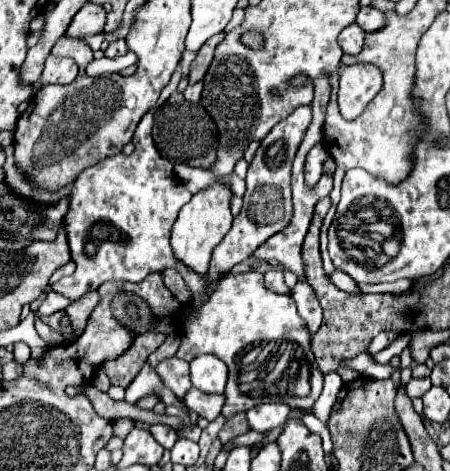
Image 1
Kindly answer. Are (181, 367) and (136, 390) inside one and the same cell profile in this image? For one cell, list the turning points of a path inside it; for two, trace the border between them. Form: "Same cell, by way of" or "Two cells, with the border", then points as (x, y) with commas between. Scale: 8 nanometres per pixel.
Two cells, with the border (156, 368), (159, 377), (162, 379), (162, 382), (167, 387), (169, 387), (169, 389), (173, 391), (173, 393), (175, 393), (179, 401), (184, 402)

